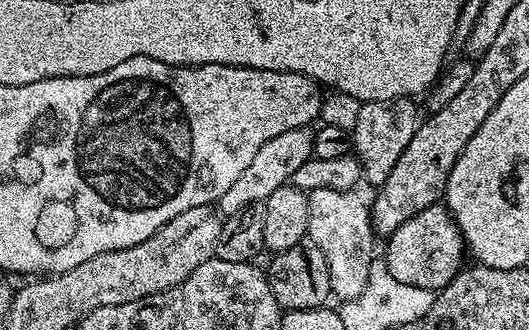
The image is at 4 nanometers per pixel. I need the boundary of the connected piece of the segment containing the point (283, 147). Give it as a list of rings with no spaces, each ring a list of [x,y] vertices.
[[[310,127],[300,129],[288,129],[288,133],[280,133],[280,137],[272,137],[260,145],[256,152],[256,157],[236,177],[236,181],[228,188],[228,193],[224,193],[218,199],[217,210],[223,216],[234,215],[240,209],[252,206],[253,203],[261,203],[275,189],[280,189],[306,162],[311,162],[314,153],[314,131]]]

